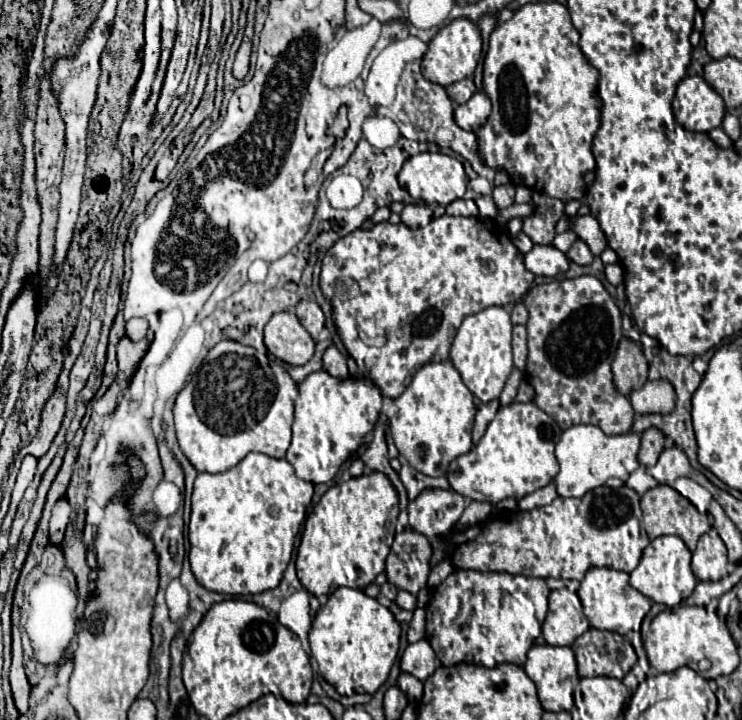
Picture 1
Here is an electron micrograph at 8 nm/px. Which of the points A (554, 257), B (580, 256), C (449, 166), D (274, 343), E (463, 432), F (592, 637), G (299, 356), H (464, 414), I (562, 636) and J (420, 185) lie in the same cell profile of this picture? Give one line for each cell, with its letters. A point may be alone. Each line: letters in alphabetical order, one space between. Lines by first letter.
A
B
C J
D G
E H
F
I

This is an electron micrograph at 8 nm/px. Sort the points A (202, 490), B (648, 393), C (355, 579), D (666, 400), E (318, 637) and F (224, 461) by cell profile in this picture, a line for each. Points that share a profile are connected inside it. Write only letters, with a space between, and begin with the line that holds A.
A
B D
C
E
F

